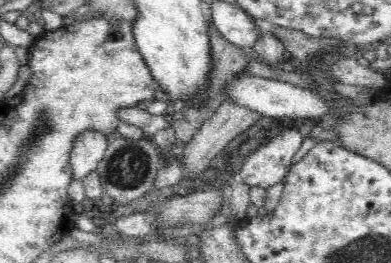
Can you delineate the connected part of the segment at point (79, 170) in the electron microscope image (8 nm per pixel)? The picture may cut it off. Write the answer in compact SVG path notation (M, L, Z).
M88 130L76 138L69 161L74 179L83 181L89 173L97 171L109 145L107 136L96 130Z

